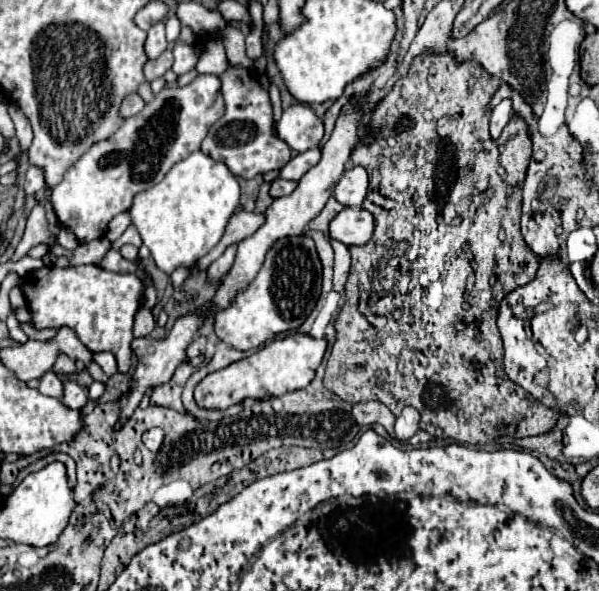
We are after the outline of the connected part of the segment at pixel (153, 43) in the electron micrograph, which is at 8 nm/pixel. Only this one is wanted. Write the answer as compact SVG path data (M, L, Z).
M164 22L154 24L148 30L148 38L144 42L144 52L148 56L148 60L156 60L164 50L166 50L166 36L164 36Z

